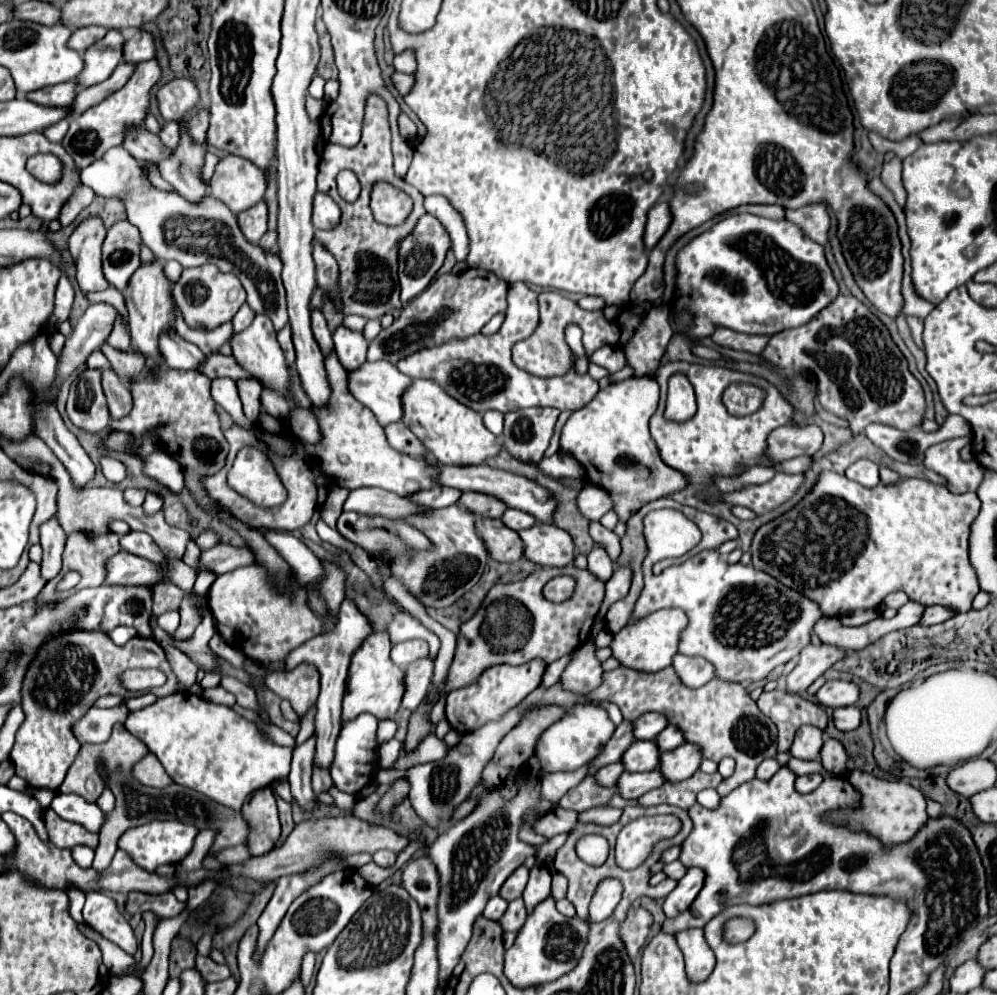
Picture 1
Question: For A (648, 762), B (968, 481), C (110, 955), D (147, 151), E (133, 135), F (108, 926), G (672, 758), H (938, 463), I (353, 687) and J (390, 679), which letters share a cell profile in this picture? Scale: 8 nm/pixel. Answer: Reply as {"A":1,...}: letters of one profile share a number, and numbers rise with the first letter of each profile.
{"A":1,"B":2,"C":3,"D":4,"E":4,"F":5,"G":6,"H":2,"I":7,"J":7}

